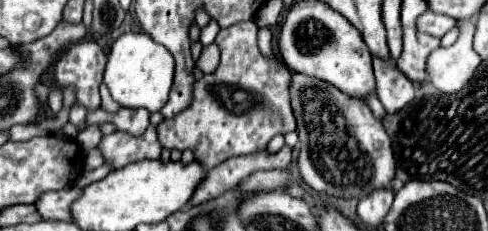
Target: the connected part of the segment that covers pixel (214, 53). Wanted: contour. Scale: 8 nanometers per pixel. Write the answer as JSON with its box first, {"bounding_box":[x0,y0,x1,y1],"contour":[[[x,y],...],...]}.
{"bounding_box":[197,43,219,73],"contour":[[[211,43],[211,45],[203,47],[203,53],[201,53],[197,63],[207,63],[205,65],[205,73],[213,73],[215,67],[219,65],[219,49],[217,49],[217,45]]]}

